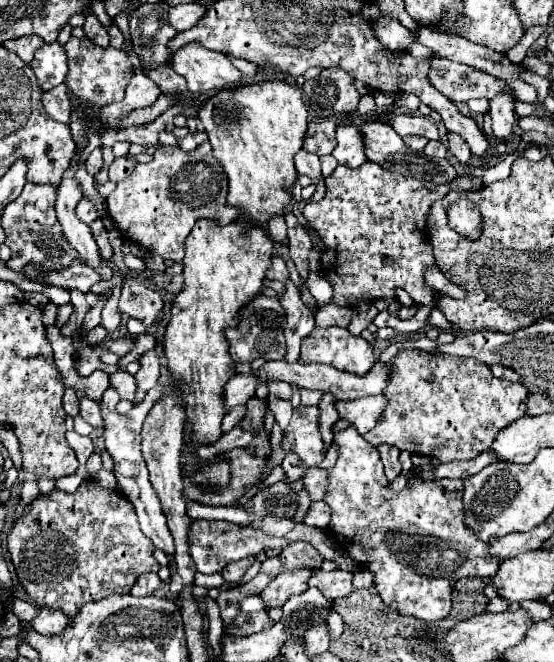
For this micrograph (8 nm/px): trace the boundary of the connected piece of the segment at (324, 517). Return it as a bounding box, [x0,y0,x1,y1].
[304,501,332,529]

